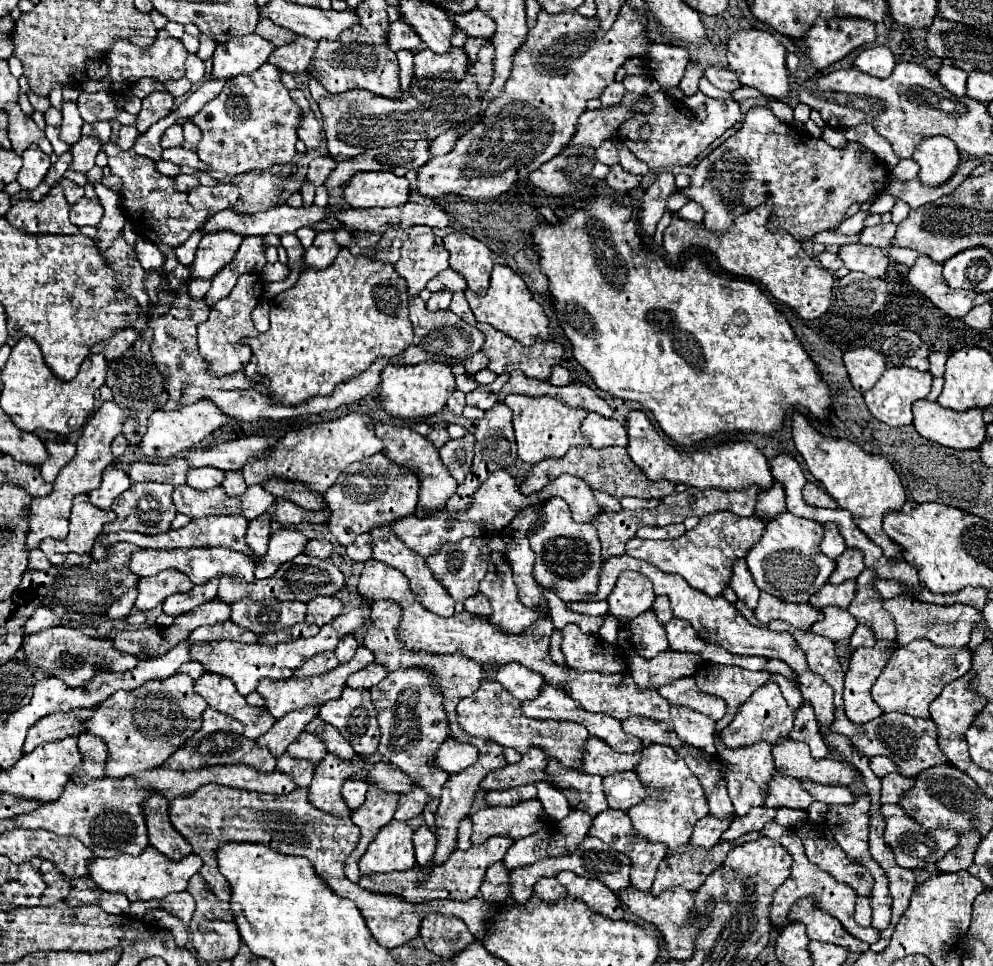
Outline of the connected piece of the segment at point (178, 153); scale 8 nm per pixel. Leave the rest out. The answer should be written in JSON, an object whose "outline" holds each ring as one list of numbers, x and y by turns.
{"outline":[[186,146,164,150,162,152,162,160,174,162,174,164,186,164,186,166,192,166,196,170,204,170,206,168,206,164,200,164,200,158,196,156,196,152,190,150,190,148,186,148]]}

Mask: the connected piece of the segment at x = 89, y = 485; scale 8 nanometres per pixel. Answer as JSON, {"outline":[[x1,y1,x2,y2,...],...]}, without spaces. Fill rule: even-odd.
{"outline":[[114,400,104,402,92,414,92,418,84,426,84,432,82,432,82,436,80,436,80,440,76,444,78,446,76,456,72,458,70,464,66,464,60,470,60,474,54,480,52,492,48,496,44,496,44,498,34,498,30,508,28,508,28,526,30,526,28,536,26,536,28,552,38,548,44,538,54,538,54,540,64,540,66,538,66,534,68,534,68,518,70,518,70,508,72,508,74,496,82,494,82,492,92,492,92,490,96,490,100,486,104,468,114,462,110,444,122,432,122,424,130,414,132,414,132,408,120,406]]}

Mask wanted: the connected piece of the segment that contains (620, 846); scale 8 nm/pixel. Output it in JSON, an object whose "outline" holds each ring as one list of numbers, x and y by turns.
{"outline":[[604,810,600,812,594,820,592,820,592,828,588,830,588,836,596,836,600,838,602,842,610,844,614,850,626,854,630,860,632,860,632,866,630,866,630,882,636,890,650,890,652,886,652,880,654,880,654,874,658,870,658,864,660,860,668,854,668,848,664,844,650,844,646,838,638,836,632,828,632,822,628,818,626,812,620,812,620,810]]}

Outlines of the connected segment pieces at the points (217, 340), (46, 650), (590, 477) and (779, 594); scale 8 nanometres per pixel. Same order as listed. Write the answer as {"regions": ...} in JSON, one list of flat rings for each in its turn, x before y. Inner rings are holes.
{"regions":[[[256,272,240,276,234,290,230,292,230,296,222,298,222,302,216,302,210,310,210,318,198,326,198,348,200,348,202,358,208,362,208,372,212,376,234,374,238,370,244,370,246,364,250,362,252,350,250,350,250,346,242,344,240,340,252,338,258,334,250,314,256,308,262,292,264,292,264,282]],[[58,626,58,628,50,628,50,630,44,630,44,632,36,632,36,634,24,636,22,650,24,650,26,662,32,668,44,672,46,676,56,676,56,678,60,678,68,686,86,684,100,670,100,664,106,664,108,670,112,670,112,672,132,670,138,664,138,658,136,656,128,656,128,654,116,652,112,648,112,640,90,638,80,628,64,628,64,626]],[[592,446,588,448,572,448,566,452,566,456,562,456,560,460,552,458,552,460,540,460,540,464,534,464,530,474,524,478,524,482,520,484,520,492,530,496,536,494,540,490,544,490,546,484,550,484,554,478,558,478,560,474,572,474,582,478,592,490,602,490,618,500,622,500,624,496,636,496,636,498,656,498,662,500,664,496,674,492,674,484,668,480,660,480,660,482,652,482,648,480,642,470,630,460,628,452,624,446,610,446,610,448,602,448,596,450]],[[784,512,774,520,766,522,764,536,756,546,752,546,746,556,746,564,756,586,762,592,768,592,784,602,808,602,808,598,828,582,836,566,836,562,824,556,818,548,822,532,822,524,808,518,800,518,792,512]]]}

